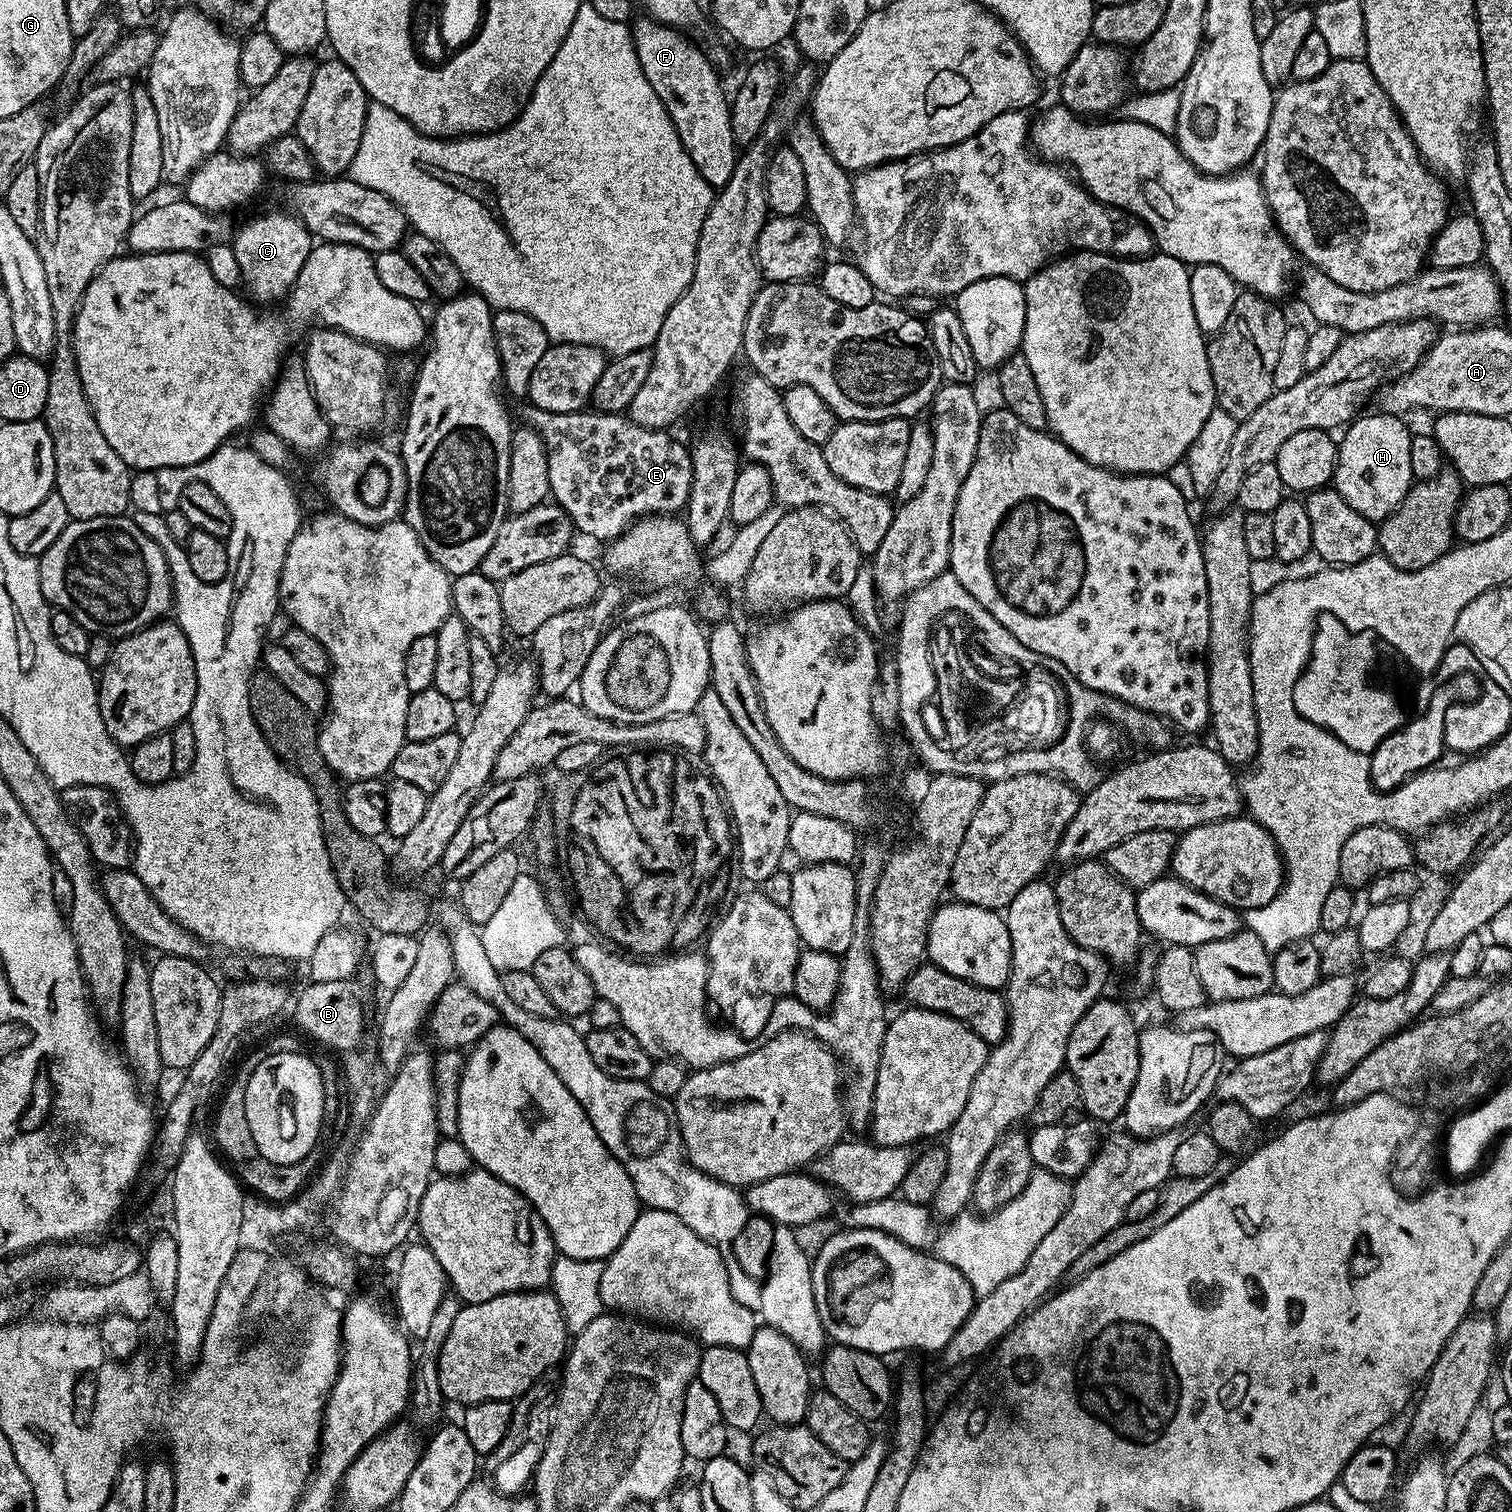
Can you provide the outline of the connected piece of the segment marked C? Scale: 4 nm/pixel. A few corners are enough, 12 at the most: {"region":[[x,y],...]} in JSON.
{"region":[[281,210],[256,216],[230,243],[257,305],[292,291],[314,237]]}

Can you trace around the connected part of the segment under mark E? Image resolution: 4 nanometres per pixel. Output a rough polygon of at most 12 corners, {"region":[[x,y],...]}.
{"region":[[524,406],[551,499],[611,542],[687,505],[691,451],[595,410]]}

